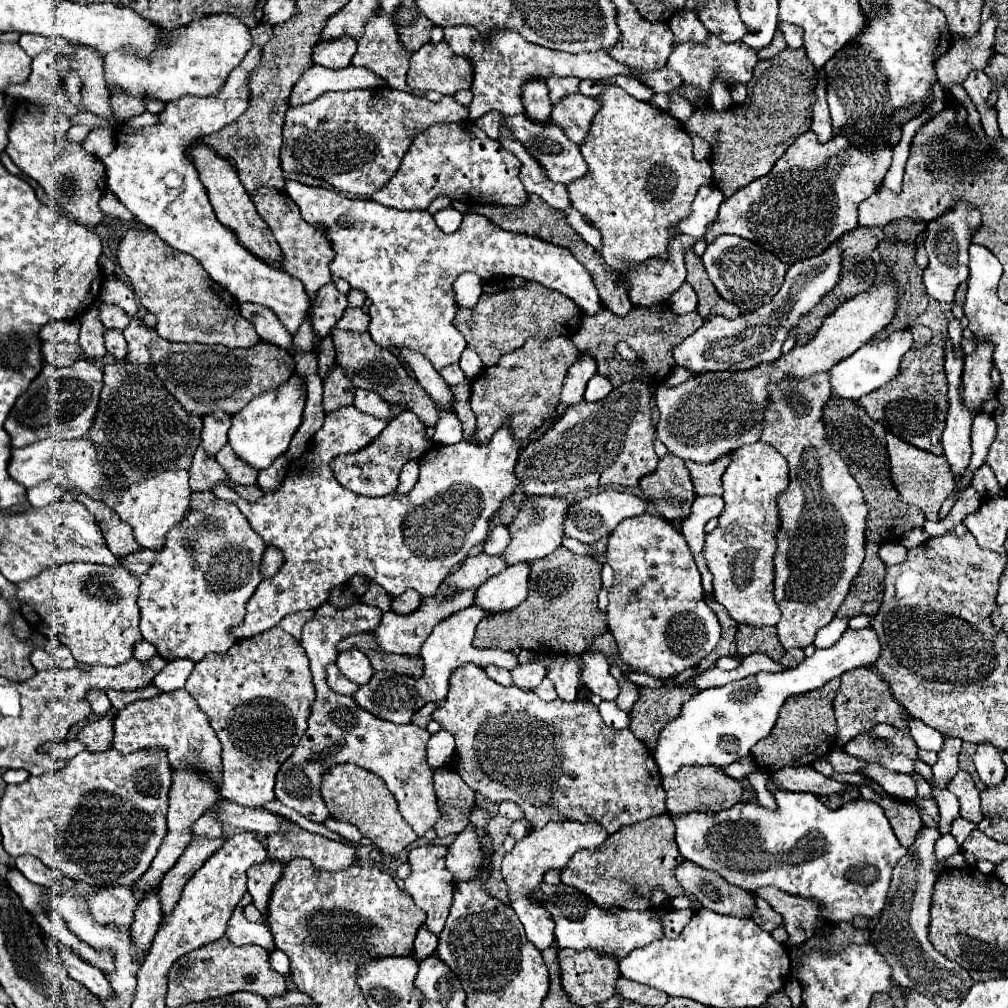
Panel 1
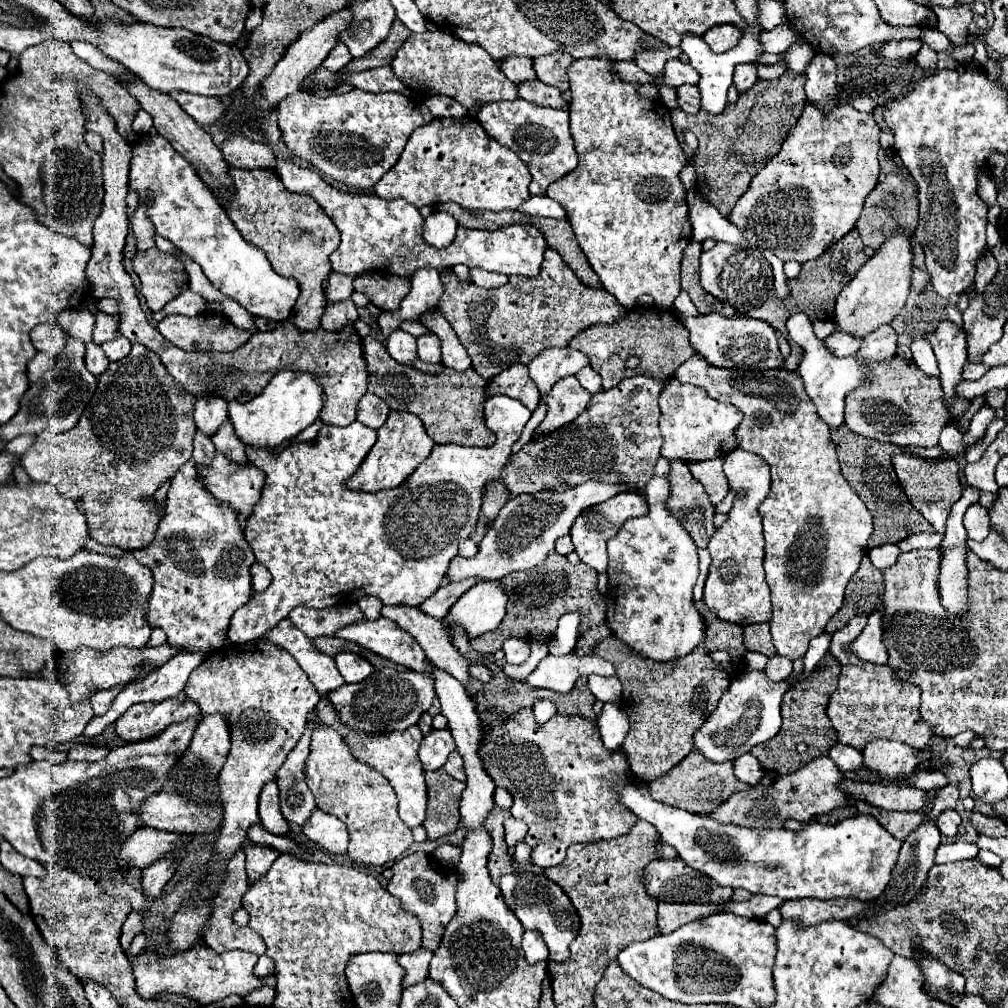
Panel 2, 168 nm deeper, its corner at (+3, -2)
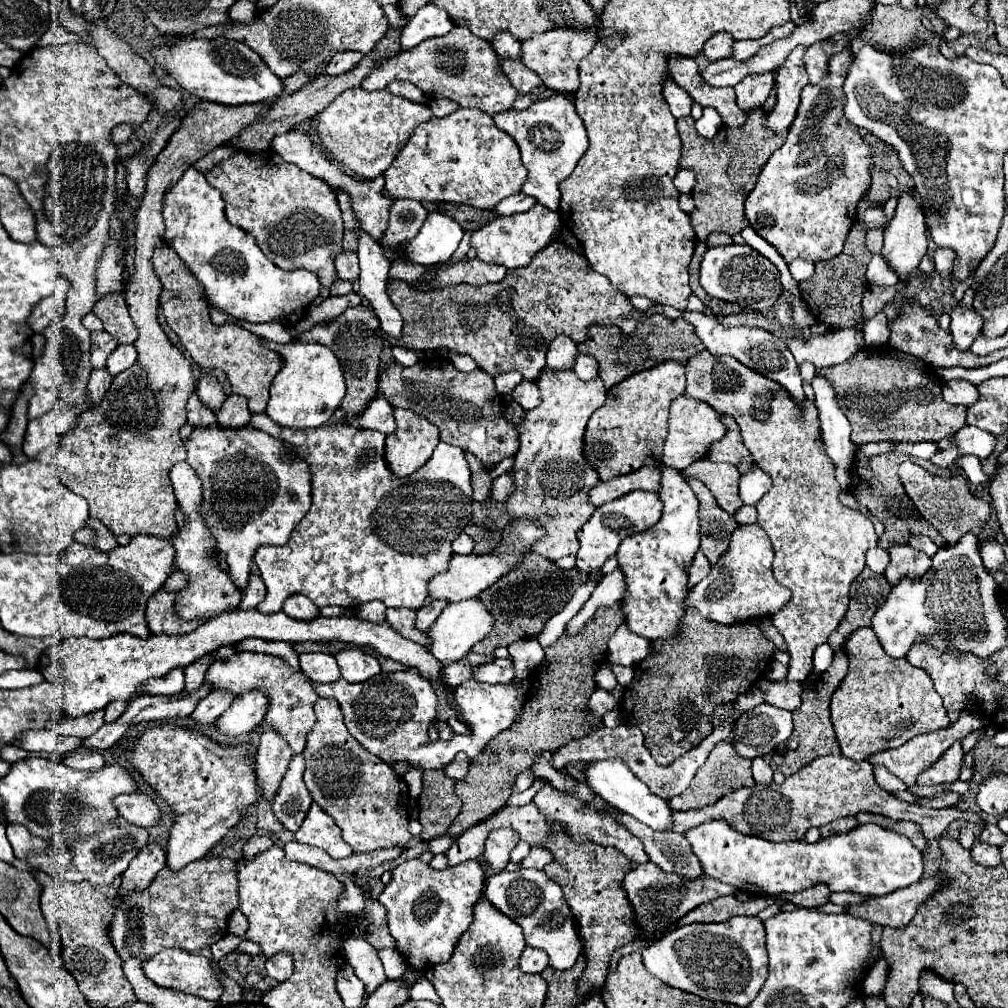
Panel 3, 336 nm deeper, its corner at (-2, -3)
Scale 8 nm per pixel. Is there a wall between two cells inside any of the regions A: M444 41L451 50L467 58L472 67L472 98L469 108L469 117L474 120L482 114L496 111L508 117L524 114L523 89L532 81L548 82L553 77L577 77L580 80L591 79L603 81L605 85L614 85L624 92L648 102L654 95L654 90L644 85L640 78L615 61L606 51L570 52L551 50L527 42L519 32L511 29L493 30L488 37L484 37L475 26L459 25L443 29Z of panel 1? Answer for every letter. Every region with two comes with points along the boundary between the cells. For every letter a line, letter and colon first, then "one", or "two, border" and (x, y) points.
A: two, border (634, 76), (629, 77), (627, 75), (615, 74), (604, 77), (601, 80)

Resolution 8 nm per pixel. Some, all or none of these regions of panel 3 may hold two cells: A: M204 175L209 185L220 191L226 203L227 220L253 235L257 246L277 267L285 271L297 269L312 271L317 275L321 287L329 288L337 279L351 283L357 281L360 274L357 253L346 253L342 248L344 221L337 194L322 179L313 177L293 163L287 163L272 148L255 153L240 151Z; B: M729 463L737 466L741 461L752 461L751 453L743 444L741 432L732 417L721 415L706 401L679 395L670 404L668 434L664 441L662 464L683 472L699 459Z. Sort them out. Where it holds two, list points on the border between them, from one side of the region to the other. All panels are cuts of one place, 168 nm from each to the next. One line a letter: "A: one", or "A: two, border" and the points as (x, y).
A: two, border (343, 252), (334, 259), (334, 271), (338, 278)
B: two, border (721, 415), (719, 417), (725, 424), (725, 432), (708, 449), (706, 452), (707, 457)

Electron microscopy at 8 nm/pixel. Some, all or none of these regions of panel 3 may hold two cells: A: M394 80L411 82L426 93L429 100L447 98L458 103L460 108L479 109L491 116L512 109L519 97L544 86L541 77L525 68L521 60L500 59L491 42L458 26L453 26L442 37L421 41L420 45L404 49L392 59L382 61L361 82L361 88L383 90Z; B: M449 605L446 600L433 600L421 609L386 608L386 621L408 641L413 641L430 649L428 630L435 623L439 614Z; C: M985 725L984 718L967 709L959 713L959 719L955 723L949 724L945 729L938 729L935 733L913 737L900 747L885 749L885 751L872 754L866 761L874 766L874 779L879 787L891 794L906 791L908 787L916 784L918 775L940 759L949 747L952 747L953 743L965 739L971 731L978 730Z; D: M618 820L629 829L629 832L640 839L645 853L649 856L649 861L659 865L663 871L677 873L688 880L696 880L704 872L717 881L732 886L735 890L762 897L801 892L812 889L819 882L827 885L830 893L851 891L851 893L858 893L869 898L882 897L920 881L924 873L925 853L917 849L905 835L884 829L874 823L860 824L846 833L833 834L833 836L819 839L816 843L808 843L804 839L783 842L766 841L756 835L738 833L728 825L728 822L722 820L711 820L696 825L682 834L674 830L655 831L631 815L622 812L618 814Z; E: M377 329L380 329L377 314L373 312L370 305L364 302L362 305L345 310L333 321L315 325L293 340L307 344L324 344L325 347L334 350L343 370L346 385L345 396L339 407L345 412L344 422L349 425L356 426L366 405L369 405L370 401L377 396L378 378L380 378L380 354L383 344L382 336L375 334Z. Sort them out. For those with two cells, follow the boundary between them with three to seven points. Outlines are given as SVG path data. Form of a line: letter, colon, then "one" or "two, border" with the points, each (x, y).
A: two, border (500, 59), (498, 61), (500, 69), (509, 83), (523, 94)
B: two, border (416, 610), (414, 624), (422, 631), (427, 632)
C: two, border (874, 766), (876, 764), (884, 766), (907, 787)
D: two, border (682, 834), (693, 853), (704, 871)
E: one

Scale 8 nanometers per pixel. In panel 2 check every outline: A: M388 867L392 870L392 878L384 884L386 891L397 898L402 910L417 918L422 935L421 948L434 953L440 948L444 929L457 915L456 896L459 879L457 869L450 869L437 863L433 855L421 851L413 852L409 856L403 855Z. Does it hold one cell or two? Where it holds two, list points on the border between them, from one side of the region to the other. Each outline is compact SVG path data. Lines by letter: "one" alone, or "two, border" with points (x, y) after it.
A: one

